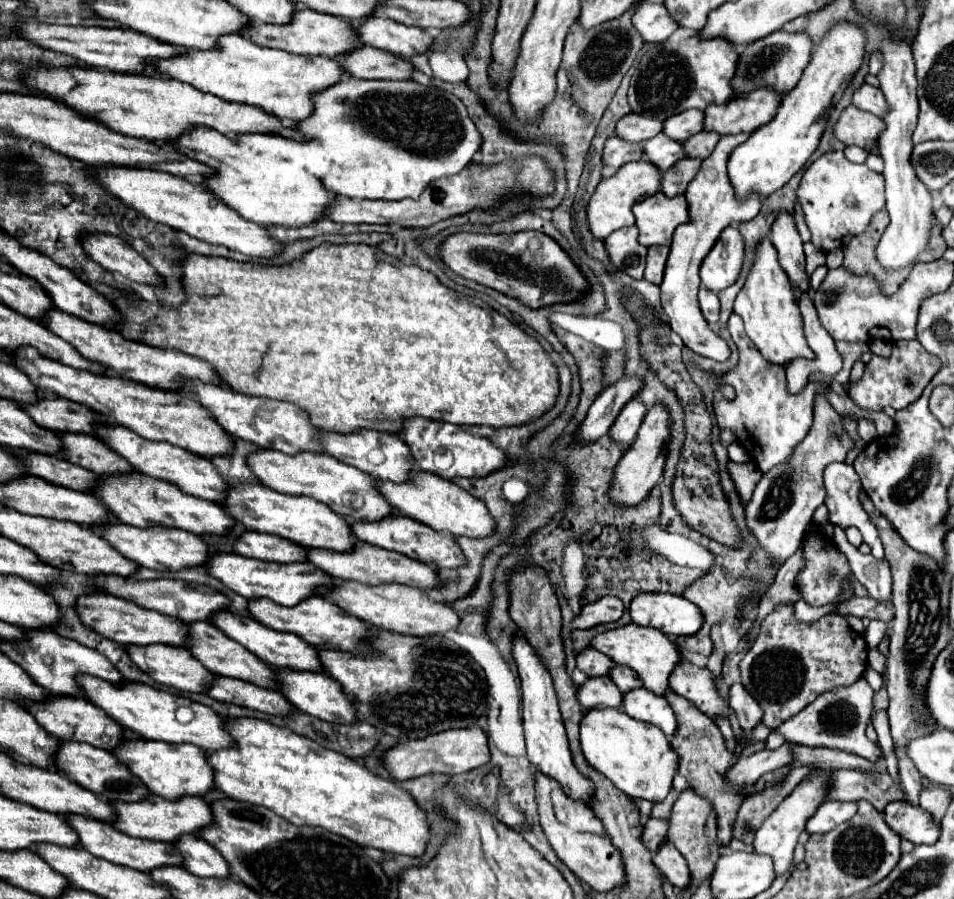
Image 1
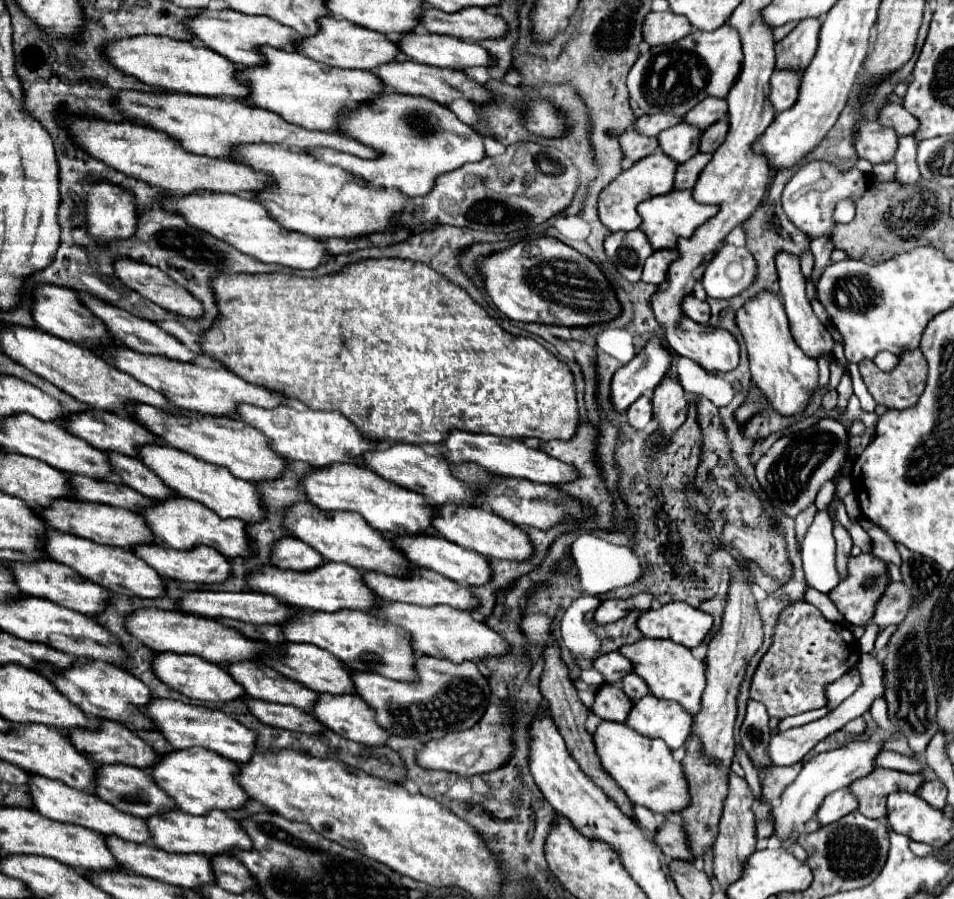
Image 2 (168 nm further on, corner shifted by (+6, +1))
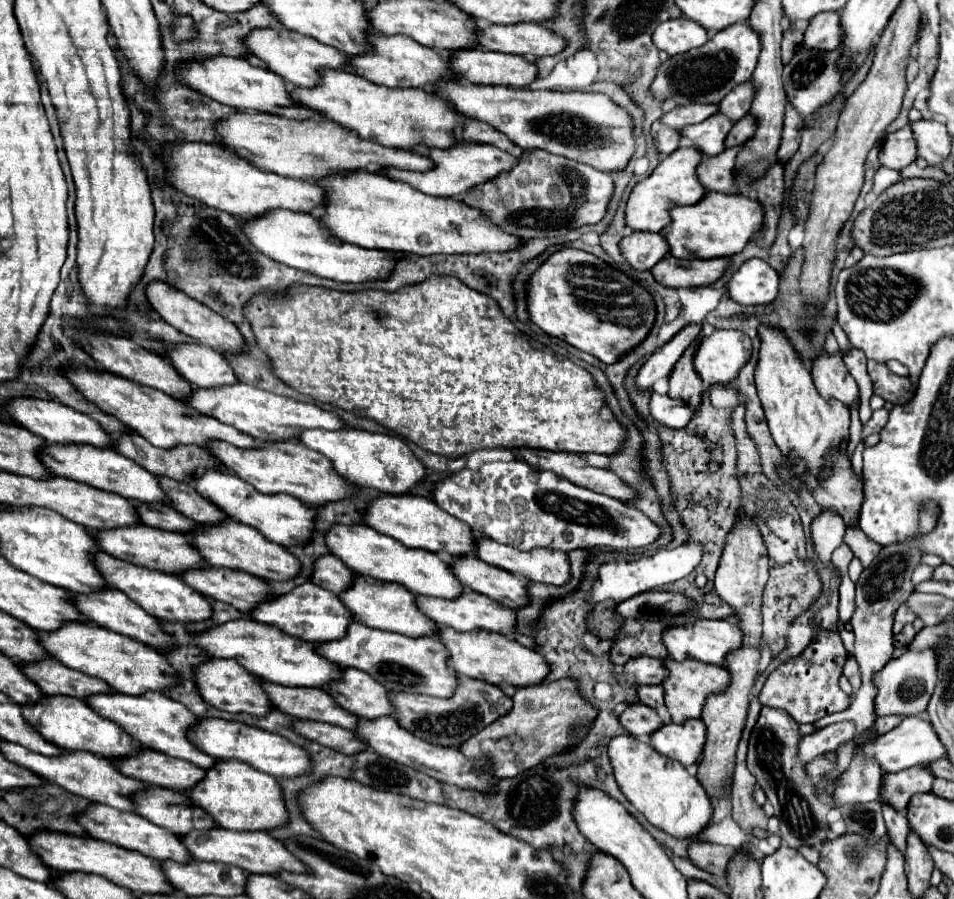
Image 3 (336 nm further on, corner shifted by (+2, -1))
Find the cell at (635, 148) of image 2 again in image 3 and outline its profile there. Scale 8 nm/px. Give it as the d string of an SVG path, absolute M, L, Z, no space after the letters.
M655 122L651 126L651 138L653 138L655 150L665 158L665 156L669 156L677 148L681 136L679 136L679 130L673 130L673 128L663 126L661 122Z

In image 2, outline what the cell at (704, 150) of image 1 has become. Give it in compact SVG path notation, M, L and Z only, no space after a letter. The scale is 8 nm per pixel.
M723 118L723 122L721 120L715 122L713 126L709 126L703 132L703 144L699 146L699 150L701 152L715 152L721 146L721 142L725 140L727 132L729 132L729 118Z

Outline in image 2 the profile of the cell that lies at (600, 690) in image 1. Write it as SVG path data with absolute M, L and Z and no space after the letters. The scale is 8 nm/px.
M605 684L597 690L595 704L593 704L593 714L611 720L611 722L627 722L627 714L633 708L633 700L629 700L619 688Z

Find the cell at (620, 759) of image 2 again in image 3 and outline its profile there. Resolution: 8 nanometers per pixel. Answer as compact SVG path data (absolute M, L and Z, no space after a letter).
M615 736L609 742L609 758L619 788L653 826L679 838L693 838L711 820L711 800L697 778L691 776L681 764L675 764L675 760L659 756L659 752L655 752L647 742L635 736Z

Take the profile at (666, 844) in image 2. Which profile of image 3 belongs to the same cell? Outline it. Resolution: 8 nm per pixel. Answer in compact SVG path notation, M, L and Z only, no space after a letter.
M693 840L687 850L687 856L697 868L701 868L709 874L725 876L727 862L735 854L735 850L737 848L731 848L731 846L719 846L719 844L711 844L711 842Z

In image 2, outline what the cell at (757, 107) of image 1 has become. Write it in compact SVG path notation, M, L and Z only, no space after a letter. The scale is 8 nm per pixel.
M803 68L775 70L771 76L771 102L777 112L789 110L799 96L799 84L803 78Z

